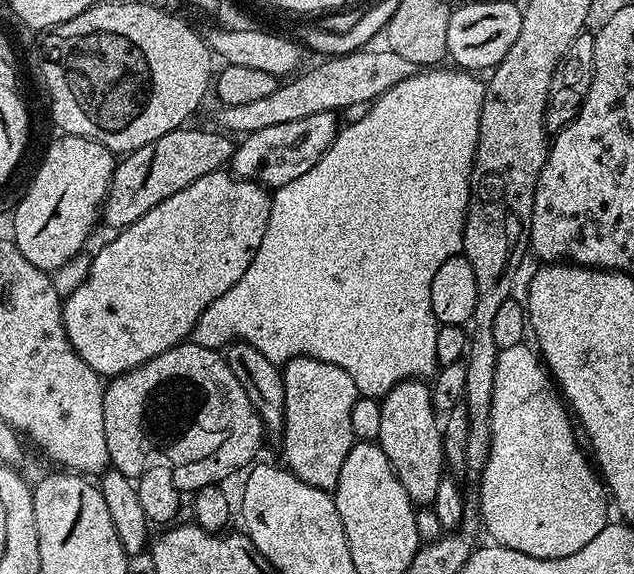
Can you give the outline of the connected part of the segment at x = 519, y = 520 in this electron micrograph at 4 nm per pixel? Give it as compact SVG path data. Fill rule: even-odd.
M530 344L499 350L497 371L493 379L489 463L477 481L477 513L481 518L482 528L487 528L487 533L491 536L488 538L494 544L534 557L564 557L573 555L573 551L581 551L581 547L585 547L589 539L597 539L597 535L609 523L608 490L600 474L593 468L581 441L579 446L579 441L575 438L576 426L573 421L571 426L570 420L572 418L569 416L568 406L538 352Z

